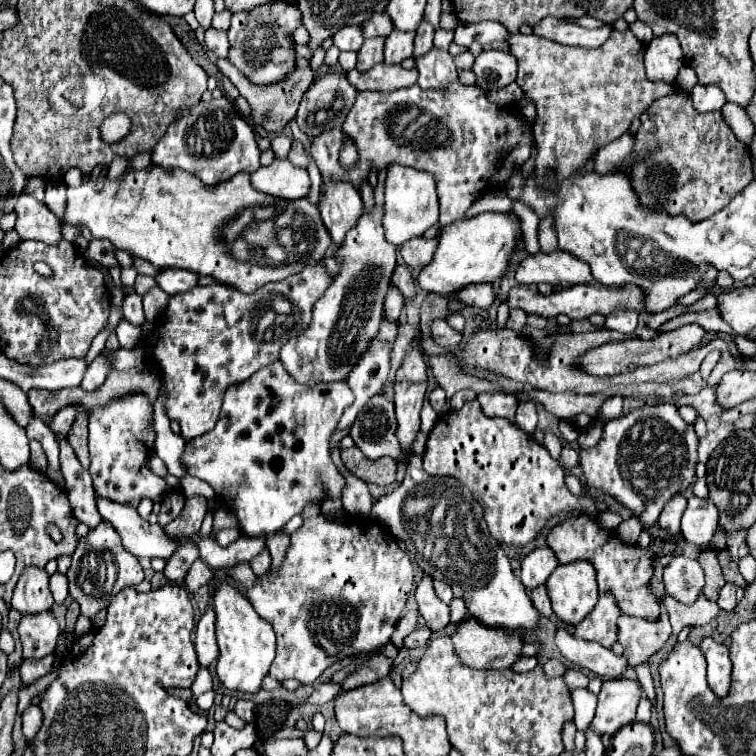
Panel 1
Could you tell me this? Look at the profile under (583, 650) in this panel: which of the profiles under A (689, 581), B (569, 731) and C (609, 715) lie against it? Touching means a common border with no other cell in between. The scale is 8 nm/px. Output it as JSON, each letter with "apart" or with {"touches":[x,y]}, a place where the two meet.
{"A":"apart","B":"apart","C":{"touches":[611,678]}}

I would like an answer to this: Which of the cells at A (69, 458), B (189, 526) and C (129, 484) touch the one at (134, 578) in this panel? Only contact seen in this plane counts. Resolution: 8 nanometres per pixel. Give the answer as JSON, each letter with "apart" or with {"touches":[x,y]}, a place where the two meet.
{"A":{"touches":[97,524]},"B":"apart","C":"apart"}

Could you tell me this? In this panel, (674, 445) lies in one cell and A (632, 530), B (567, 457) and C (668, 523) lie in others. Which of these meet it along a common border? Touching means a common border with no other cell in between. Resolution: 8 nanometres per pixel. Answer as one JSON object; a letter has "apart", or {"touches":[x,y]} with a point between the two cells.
{"A":{"touches":[639,519]},"B":{"touches":[579,458]},"C":{"touches":[664,505]}}

